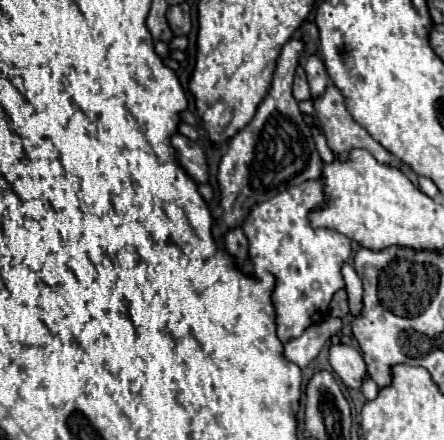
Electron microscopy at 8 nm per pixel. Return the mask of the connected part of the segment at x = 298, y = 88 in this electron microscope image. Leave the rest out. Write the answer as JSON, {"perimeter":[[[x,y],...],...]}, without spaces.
{"perimeter":[[[301,66],[297,68],[297,74],[295,74],[295,84],[293,84],[293,98],[295,98],[297,102],[311,100],[311,96],[309,96],[309,86],[307,86],[307,78],[305,78],[305,72],[303,72],[303,68],[301,68]]]}

